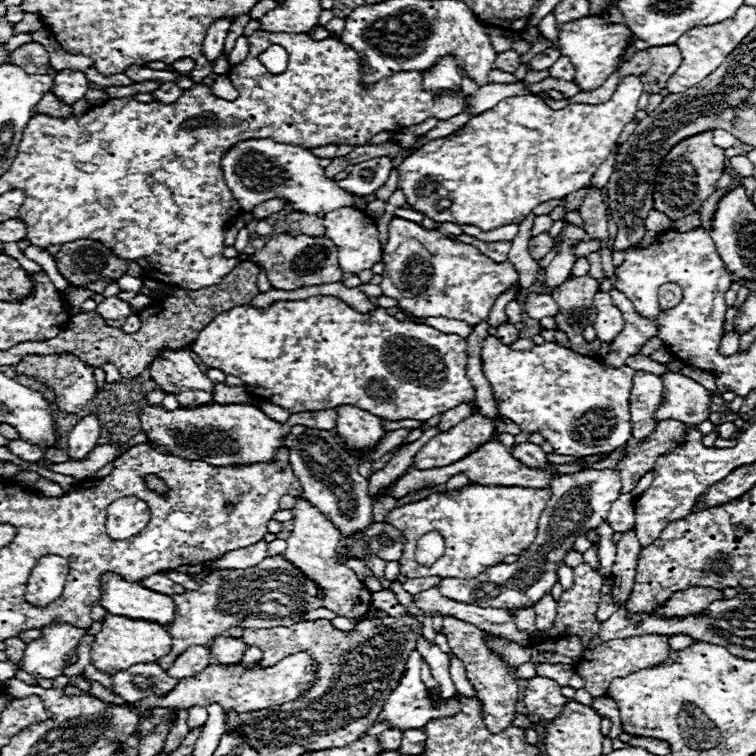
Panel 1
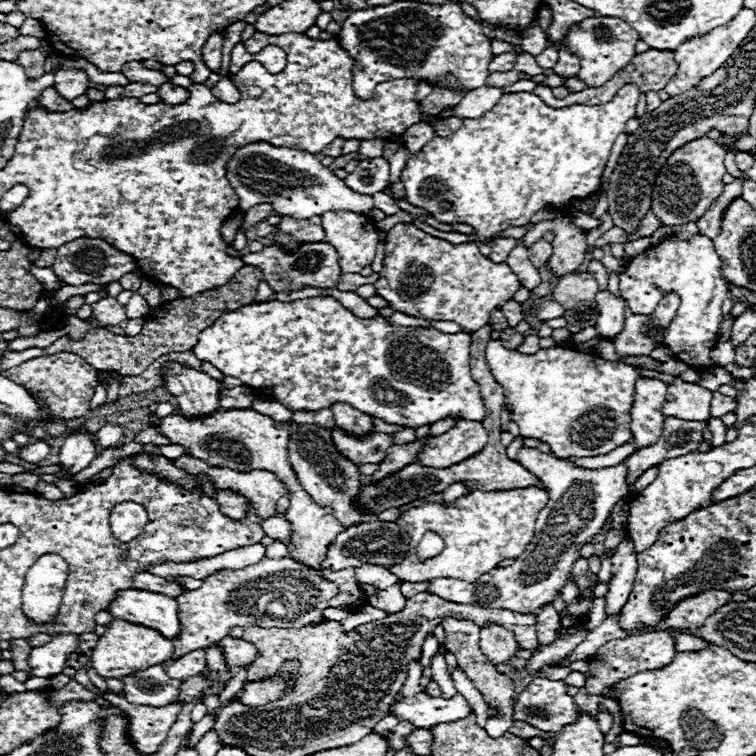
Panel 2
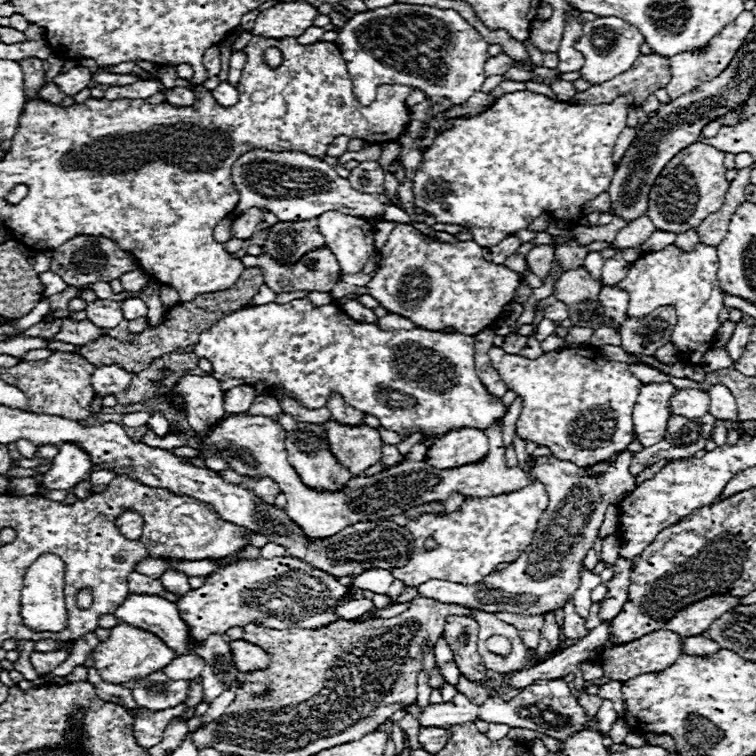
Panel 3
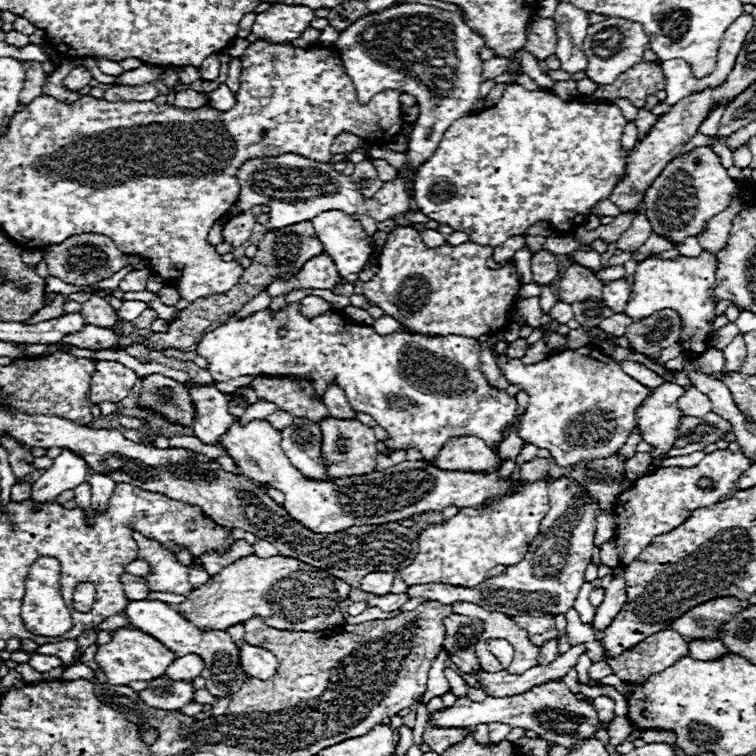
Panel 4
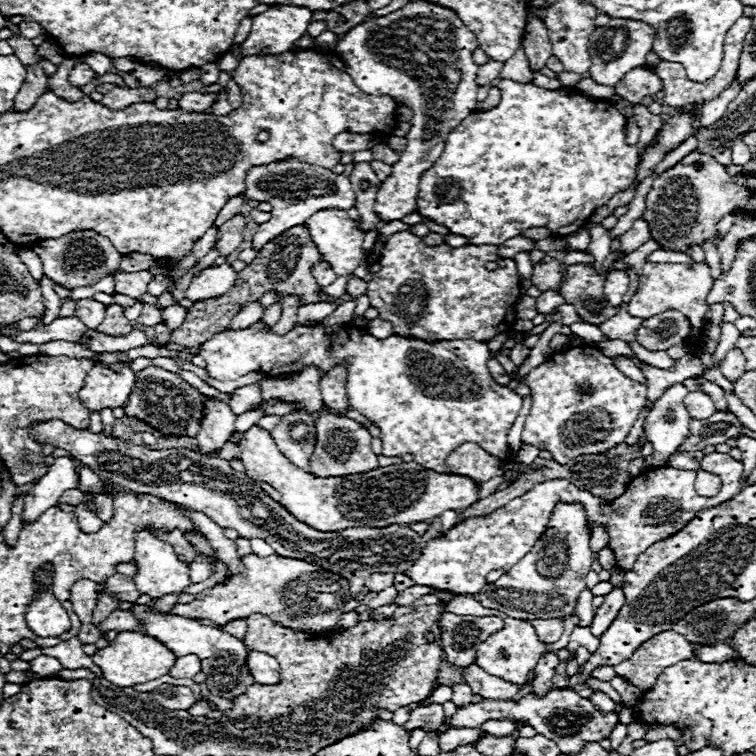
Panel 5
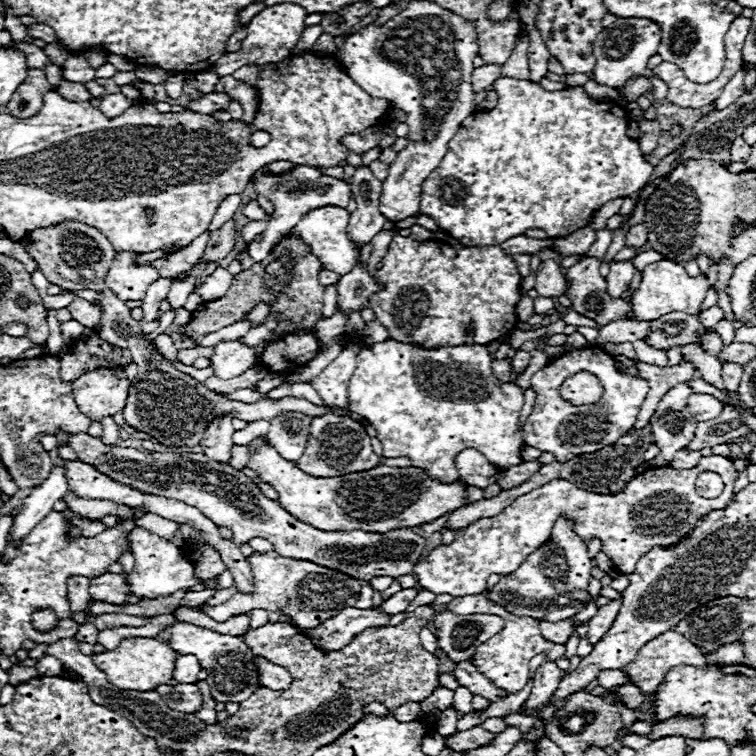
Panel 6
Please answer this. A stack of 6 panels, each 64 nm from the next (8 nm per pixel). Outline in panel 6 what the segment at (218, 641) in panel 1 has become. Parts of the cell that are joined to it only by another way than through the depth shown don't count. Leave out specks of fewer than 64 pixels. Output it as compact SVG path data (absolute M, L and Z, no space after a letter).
M256 656L254 664L258 668L258 678L260 678L262 686L268 686L272 690L286 690L290 686L292 676L282 666L278 666L278 664L262 658L262 656Z

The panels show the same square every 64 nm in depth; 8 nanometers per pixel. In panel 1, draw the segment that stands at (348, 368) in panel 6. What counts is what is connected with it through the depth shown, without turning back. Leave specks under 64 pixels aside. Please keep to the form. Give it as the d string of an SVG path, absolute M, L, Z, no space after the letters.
M338 406L338 424L336 434L340 442L352 452L370 452L386 436L382 428L384 418L376 418L366 410L356 406Z

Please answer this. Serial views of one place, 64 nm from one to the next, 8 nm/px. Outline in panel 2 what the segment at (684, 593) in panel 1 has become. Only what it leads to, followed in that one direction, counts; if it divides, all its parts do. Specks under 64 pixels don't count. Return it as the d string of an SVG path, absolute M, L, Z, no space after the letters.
M706 590L704 594L696 594L692 598L684 598L684 602L678 602L666 616L664 622L668 628L674 628L678 632L692 632L698 626L704 624L704 620L714 614L720 606L732 602L732 596L722 590Z

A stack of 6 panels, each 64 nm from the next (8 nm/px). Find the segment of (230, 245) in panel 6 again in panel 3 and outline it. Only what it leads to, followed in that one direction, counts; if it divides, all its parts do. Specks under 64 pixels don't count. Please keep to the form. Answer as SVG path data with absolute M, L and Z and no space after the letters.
M252 208L252 210L246 210L240 218L234 220L234 226L232 226L232 238L250 238L254 234L254 228L256 224L262 222L262 214L264 210L262 208Z

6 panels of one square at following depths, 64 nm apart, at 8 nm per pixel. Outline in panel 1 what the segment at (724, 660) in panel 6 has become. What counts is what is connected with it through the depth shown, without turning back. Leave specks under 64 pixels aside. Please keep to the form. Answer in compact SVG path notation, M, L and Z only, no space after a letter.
M676 634L676 636L670 636L668 638L668 644L670 644L670 650L682 650L686 646L690 646L694 640L690 636L684 636L684 634Z

